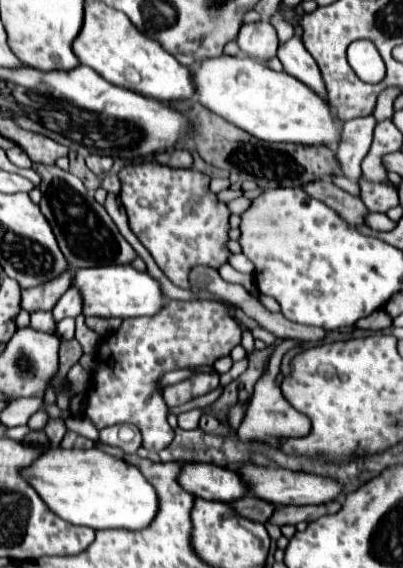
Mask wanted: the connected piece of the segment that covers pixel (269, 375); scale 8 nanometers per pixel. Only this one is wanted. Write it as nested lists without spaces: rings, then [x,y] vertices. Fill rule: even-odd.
[[[286,340],[282,342],[276,352],[272,354],[270,362],[268,362],[268,370],[266,374],[262,374],[262,378],[256,382],[254,386],[254,392],[252,392],[252,398],[246,406],[246,412],[244,412],[244,418],[240,422],[240,428],[238,428],[238,436],[242,440],[262,440],[262,442],[270,442],[274,446],[278,446],[278,436],[304,436],[310,432],[310,420],[308,416],[300,414],[284,396],[282,396],[282,390],[276,382],[276,376],[278,376],[278,366],[280,366],[280,358],[286,350],[294,348],[298,342],[296,340]]]

